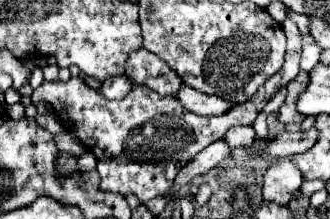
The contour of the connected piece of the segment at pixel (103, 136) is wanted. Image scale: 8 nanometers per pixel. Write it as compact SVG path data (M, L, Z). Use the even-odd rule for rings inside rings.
M292 19L282 23L286 33L286 59L278 75L272 75L246 103L234 107L218 117L200 117L192 115L182 107L174 97L160 97L148 87L136 85L132 93L120 101L108 101L100 91L90 89L80 77L70 77L64 81L44 81L32 93L32 103L46 103L54 109L56 117L68 133L72 133L94 157L98 159L96 171L100 173L100 189L120 195L136 195L140 203L146 203L154 197L164 195L178 171L204 147L224 139L226 131L236 125L252 125L258 113L264 111L266 103L298 75L298 63L302 53L302 35Z

